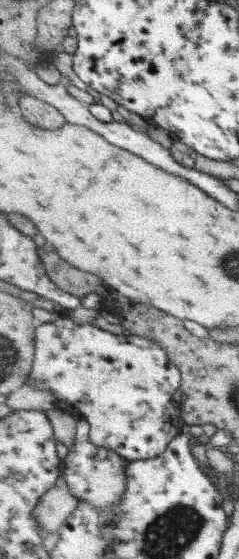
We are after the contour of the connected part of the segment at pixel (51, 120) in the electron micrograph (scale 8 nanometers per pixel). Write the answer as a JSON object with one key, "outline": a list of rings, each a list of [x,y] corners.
{"outline":[[[23,95],[16,107],[18,112],[35,124],[45,129],[60,129],[66,122],[65,116],[52,104],[30,95]]]}

